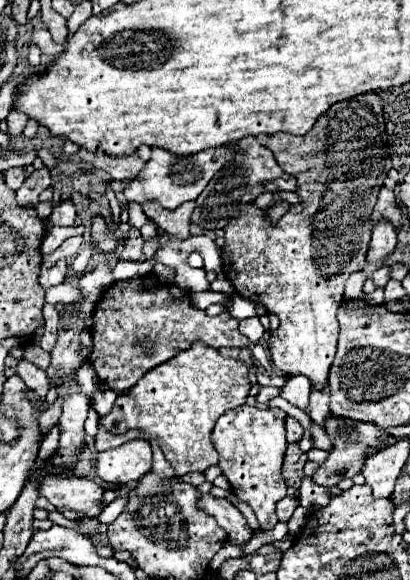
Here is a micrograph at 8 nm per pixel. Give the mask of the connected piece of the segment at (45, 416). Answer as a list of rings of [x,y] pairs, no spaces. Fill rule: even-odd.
[[[58,396],[50,409],[47,409],[39,416],[40,442],[43,441],[44,436],[58,422],[62,412],[62,404],[63,397]]]

